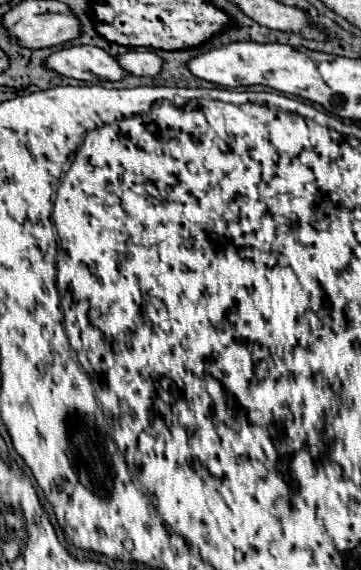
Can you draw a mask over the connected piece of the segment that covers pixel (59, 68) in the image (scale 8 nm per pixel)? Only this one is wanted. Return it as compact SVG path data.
M73 46L59 50L47 58L47 68L85 82L115 82L129 76L129 72L117 64L115 56L97 46Z

